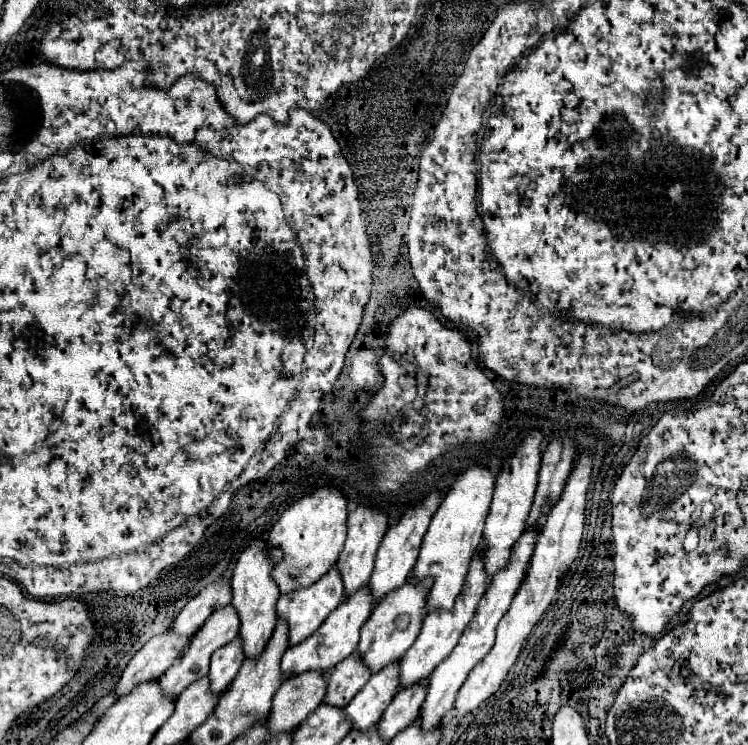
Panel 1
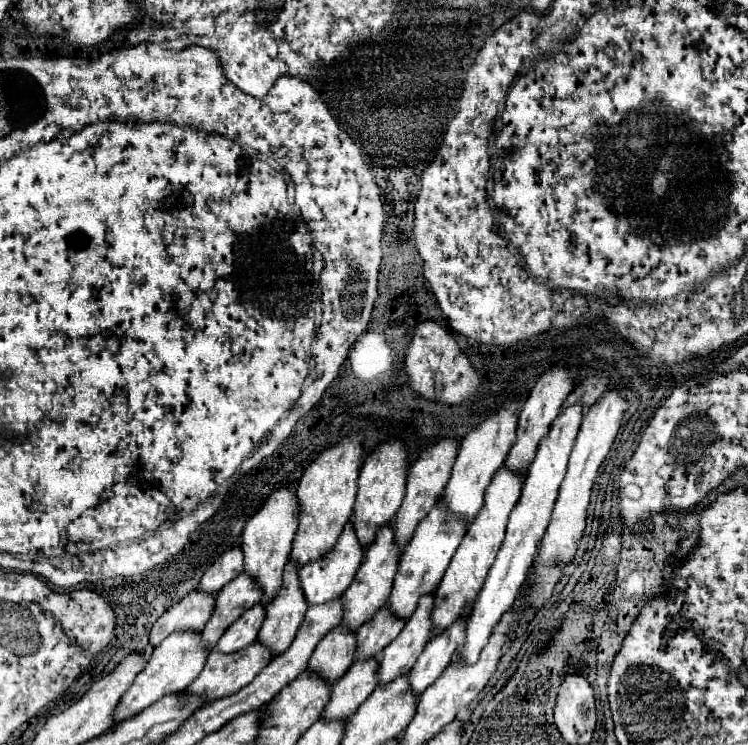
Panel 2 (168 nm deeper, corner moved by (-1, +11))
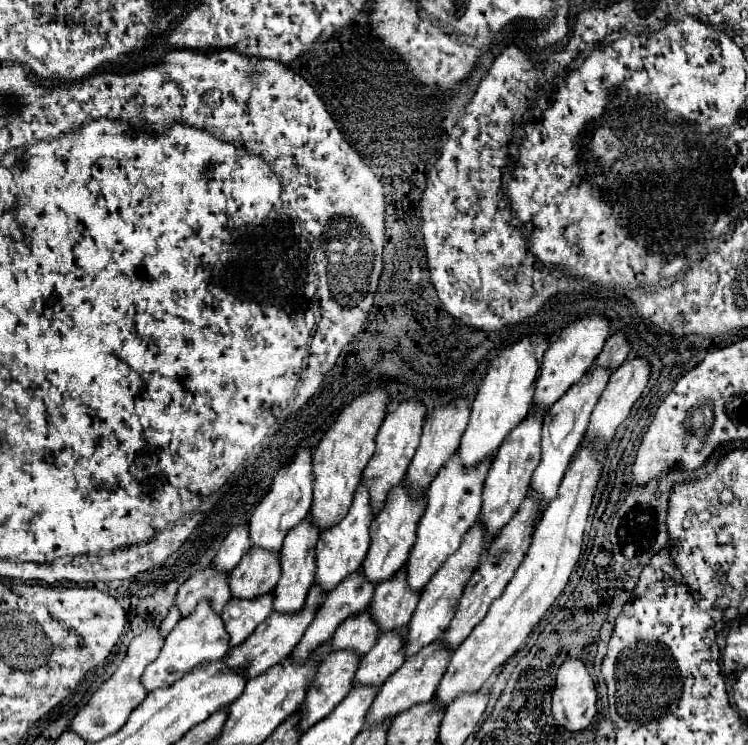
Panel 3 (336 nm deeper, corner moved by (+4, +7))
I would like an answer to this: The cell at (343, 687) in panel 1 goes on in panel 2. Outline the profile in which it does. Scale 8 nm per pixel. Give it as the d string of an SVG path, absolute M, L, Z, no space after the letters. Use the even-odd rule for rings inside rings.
M380 607L370 621L366 621L364 625L358 627L356 635L358 635L358 649L356 655L358 659L368 659L368 657L376 657L382 653L382 649L394 641L394 637L398 637L398 633L404 629L406 619L396 617L390 607Z

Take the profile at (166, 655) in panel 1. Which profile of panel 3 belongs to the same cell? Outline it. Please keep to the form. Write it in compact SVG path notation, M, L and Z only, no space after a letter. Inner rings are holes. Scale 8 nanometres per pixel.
M211 567L197 571L191 579L187 579L175 597L175 605L181 611L181 617L187 617L189 613L193 613L193 609L197 607L197 603L201 599L207 599L213 607L213 611L217 615L221 615L221 609L227 605L231 593L229 593L229 585L227 585L227 575L219 573Z

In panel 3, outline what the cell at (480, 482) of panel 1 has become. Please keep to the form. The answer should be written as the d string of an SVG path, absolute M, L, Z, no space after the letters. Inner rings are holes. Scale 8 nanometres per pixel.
M523 337L513 347L505 349L489 365L489 373L483 379L479 393L473 401L471 419L461 437L461 447L457 451L465 469L477 467L481 461L495 457L495 453L509 437L509 433L515 429L515 425L519 425L527 417L531 397L535 391L535 381L539 375L537 355L543 357L545 349L547 349L547 341L543 337Z

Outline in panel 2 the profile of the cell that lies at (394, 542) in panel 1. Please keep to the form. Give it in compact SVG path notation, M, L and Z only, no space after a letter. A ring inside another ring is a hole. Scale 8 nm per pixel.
M444 437L438 443L426 447L420 453L420 457L416 459L416 463L410 467L406 497L404 497L404 503L402 503L402 507L400 507L398 515L396 515L396 521L394 521L394 533L396 533L398 547L406 547L408 545L410 535L414 533L414 529L418 527L418 523L426 517L426 513L438 501L440 493L444 491L444 487L446 487L446 483L450 479L450 471L452 471L456 453L458 453L458 441L452 439L452 437Z

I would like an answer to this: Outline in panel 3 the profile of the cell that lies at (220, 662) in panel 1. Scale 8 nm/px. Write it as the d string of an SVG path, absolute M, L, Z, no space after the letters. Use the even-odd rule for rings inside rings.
M271 593L259 595L251 601L245 599L231 599L223 609L223 625L231 637L229 645L237 647L241 645L259 623L263 623L271 615Z

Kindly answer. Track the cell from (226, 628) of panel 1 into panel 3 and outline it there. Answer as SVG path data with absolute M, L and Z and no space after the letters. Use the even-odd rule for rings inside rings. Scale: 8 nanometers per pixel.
M255 547L241 559L241 565L229 573L231 597L253 599L257 595L265 595L273 589L279 575L279 555Z

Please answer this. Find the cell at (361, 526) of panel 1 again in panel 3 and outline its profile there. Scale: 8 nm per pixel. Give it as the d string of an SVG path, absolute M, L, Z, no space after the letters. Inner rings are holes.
M403 401L395 413L387 415L379 435L377 435L377 449L373 453L373 457L369 459L365 471L363 471L363 485L367 485L369 489L369 505L371 511L377 515L385 503L387 503L387 495L391 493L391 489L395 489L397 485L403 483L405 473L407 473L407 465L411 463L415 449L419 445L419 435L421 435L421 427L423 427L423 417L425 417L425 407L417 401Z

